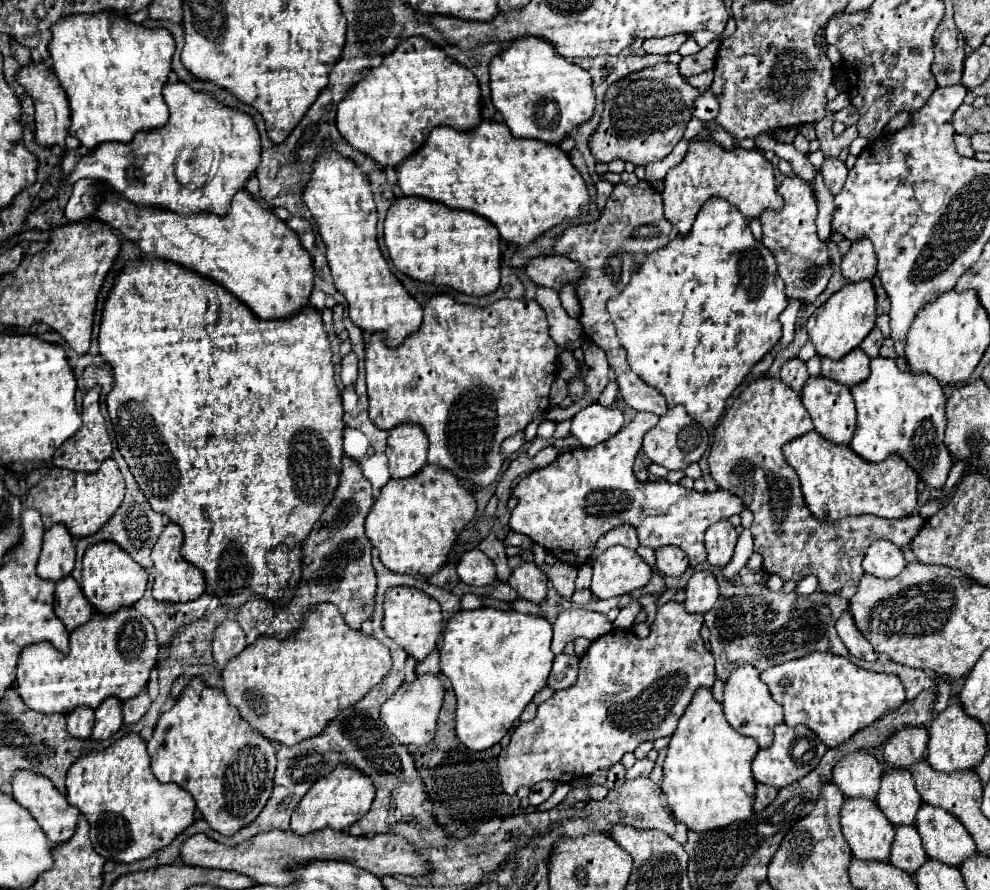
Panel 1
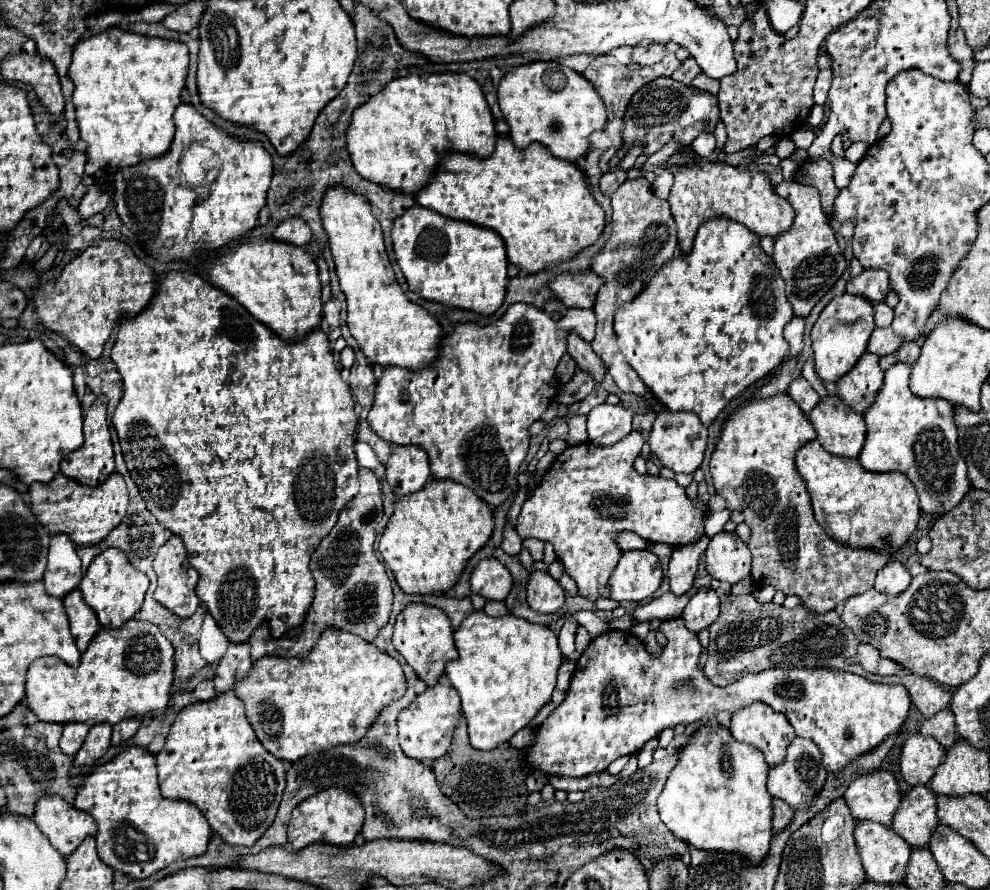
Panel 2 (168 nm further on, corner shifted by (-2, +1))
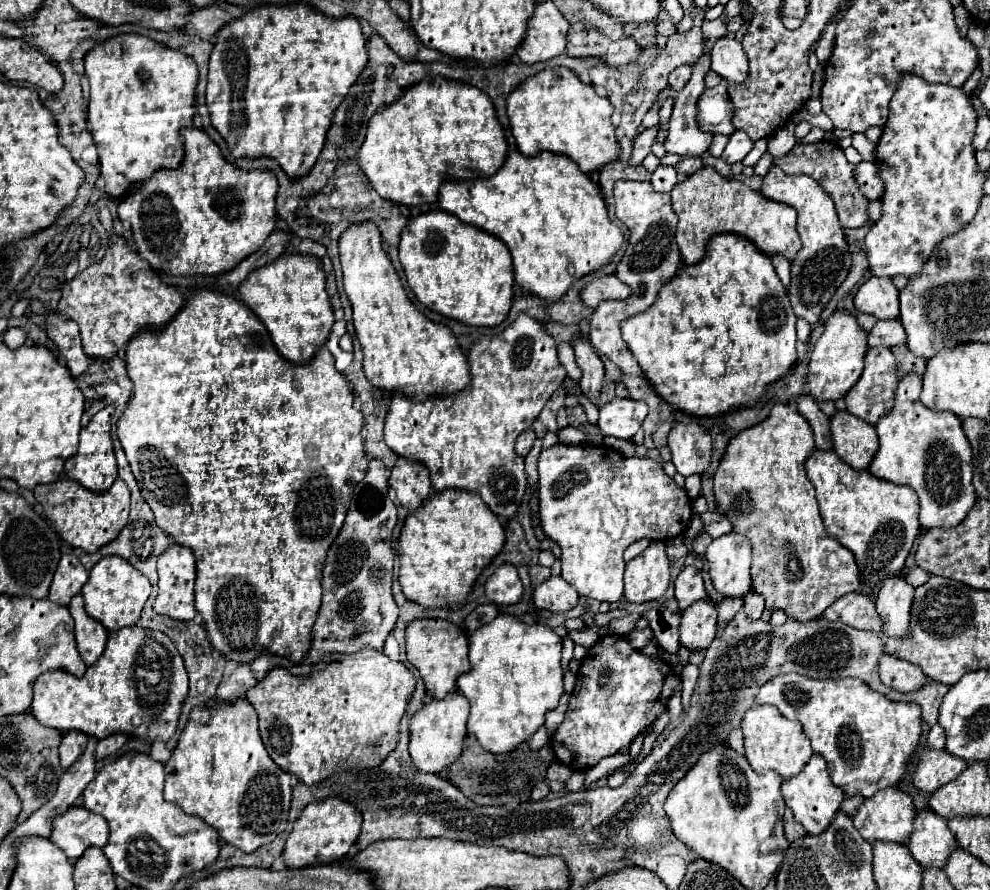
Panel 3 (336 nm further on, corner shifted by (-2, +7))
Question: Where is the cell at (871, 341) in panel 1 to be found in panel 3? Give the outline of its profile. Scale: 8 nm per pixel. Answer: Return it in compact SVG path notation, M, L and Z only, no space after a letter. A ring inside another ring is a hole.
M879 320L869 332L869 346L897 346L905 344L907 336L901 326L901 320Z

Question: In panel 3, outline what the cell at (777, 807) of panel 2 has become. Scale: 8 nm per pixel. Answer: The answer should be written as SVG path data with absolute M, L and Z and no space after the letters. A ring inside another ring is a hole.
M787 808L787 810L785 810L785 836L787 836L787 840L789 840L789 842L795 842L795 840L803 838L805 834L807 834L807 832L803 830L803 826L795 820L793 812Z

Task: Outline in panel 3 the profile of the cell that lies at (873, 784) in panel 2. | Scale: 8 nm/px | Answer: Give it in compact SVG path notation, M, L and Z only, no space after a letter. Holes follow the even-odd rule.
M885 788L879 790L873 798L863 800L863 804L859 806L853 824L859 830L859 834L867 840L867 842L897 842L897 844L909 844L909 838L913 834L913 818L917 816L917 810L911 802L911 798L899 790L899 788Z

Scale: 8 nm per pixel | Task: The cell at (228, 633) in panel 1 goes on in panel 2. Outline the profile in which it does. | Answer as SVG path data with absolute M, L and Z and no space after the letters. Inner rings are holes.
M249 642L241 644L229 644L225 656L219 660L217 670L215 670L215 690L217 694L231 690L237 680L241 680L251 668L251 658L249 658Z

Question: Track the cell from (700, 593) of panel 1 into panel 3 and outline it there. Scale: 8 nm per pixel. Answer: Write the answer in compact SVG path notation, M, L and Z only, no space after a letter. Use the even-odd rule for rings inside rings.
M709 600L695 602L681 616L681 646L685 646L689 652L705 650L715 638L715 628L717 606L713 606Z

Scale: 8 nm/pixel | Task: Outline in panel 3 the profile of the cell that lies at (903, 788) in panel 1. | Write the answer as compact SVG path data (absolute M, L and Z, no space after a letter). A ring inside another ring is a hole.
M921 810L915 816L915 832L909 840L909 850L923 868L943 868L953 850L957 850L957 840L943 818L937 818L937 814L931 814L931 810Z

